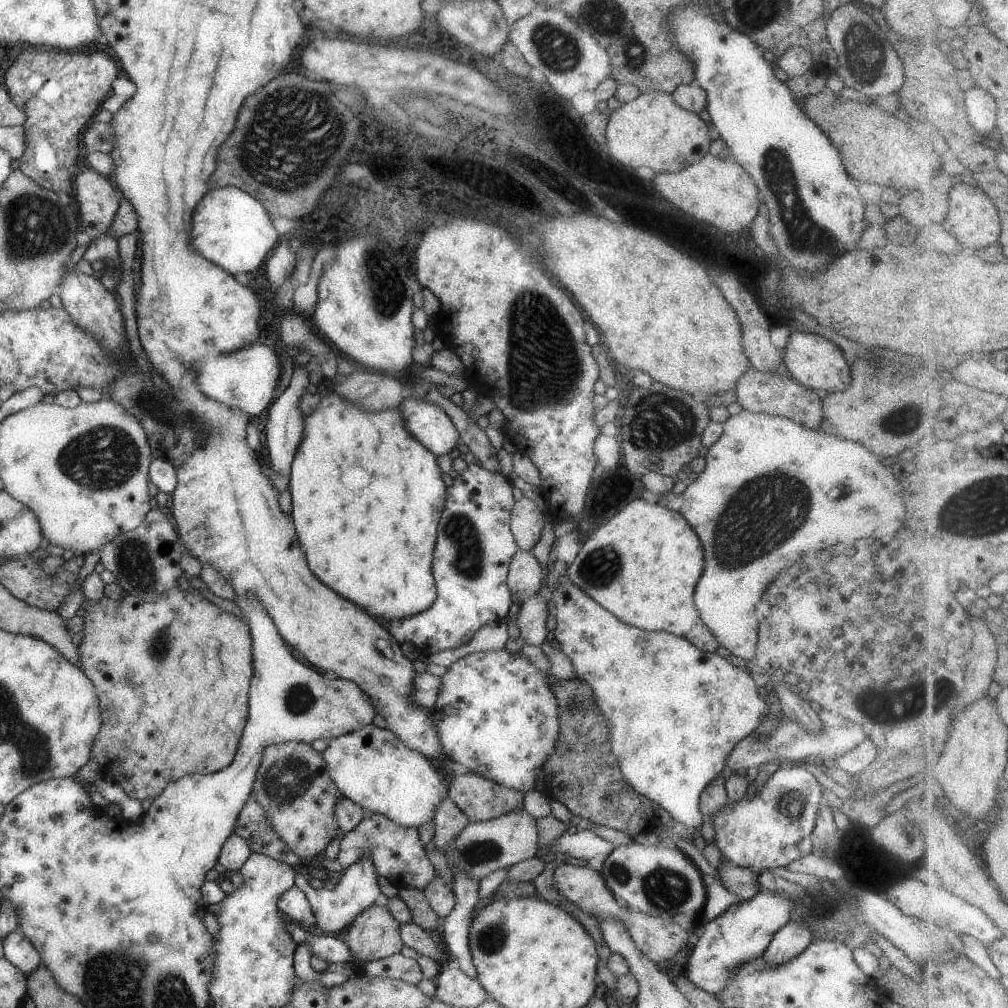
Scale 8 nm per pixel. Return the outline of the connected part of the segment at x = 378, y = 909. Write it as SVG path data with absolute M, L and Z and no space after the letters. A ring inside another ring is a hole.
M374 903L364 908L341 935L352 952L354 966L361 970L369 962L400 953L404 946L400 925L386 906Z

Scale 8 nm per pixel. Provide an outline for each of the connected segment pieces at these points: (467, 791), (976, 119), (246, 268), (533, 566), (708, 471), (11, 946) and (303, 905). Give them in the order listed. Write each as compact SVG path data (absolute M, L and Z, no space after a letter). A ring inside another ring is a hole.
M466 771L452 779L447 794L472 822L492 820L512 810L522 810L525 795Z
M972 88L966 92L966 108L978 134L993 138L999 125L999 103L996 96L986 88Z
M236 187L209 190L196 204L192 223L190 246L202 258L214 262L232 276L242 272L254 272L281 239L264 204Z
M518 550L510 562L507 582L510 592L522 603L538 593L543 578L543 567L531 552Z
M744 409L723 426L722 436L709 446L704 470L696 480L688 482L679 513L699 536L704 550L705 567L694 591L694 604L720 645L749 661L755 656L758 636L754 608L766 584L790 564L790 558L800 558L808 552L808 546L824 550L840 540L878 540L894 534L906 518L906 502L904 496L886 498L880 482L884 464L862 444L810 430L782 415Z
M14 930L3 939L3 952L23 974L32 974L34 968L41 966L40 954L20 930Z
M296 885L280 895L278 910L290 920L296 922L306 932L310 932L307 928L316 925L316 918L314 918L314 913L306 894Z

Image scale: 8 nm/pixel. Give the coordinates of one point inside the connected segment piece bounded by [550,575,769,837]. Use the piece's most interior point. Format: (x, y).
(675, 713)

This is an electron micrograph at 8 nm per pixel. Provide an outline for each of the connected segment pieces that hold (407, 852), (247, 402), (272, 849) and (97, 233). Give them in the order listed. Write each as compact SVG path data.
M367 813L354 830L342 835L340 850L336 860L345 870L360 858L372 858L372 864L380 876L385 876L398 889L408 886L424 891L430 880L434 880L436 870L432 866L418 828L404 828L382 814Z
M260 342L240 348L236 352L204 354L200 364L196 364L196 380L200 382L200 390L206 398L256 416L271 404L280 373L280 361L274 348Z
M250 799L242 808L234 834L238 834L248 842L252 853L269 856L297 868L298 857L293 850L273 830L271 818L265 813L260 802Z
M94 169L86 170L74 180L73 198L79 205L82 230L91 240L106 235L120 206L121 193L111 178L98 174Z

